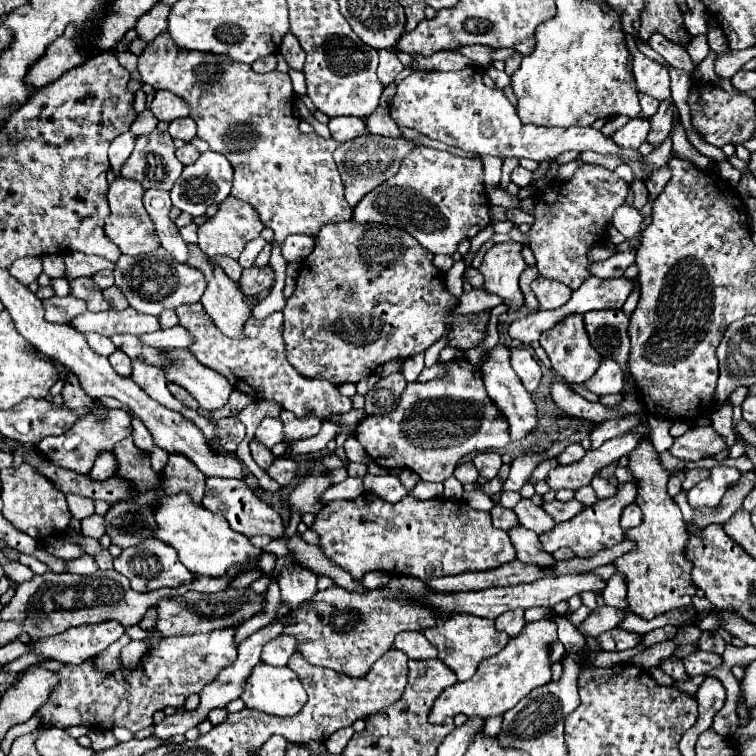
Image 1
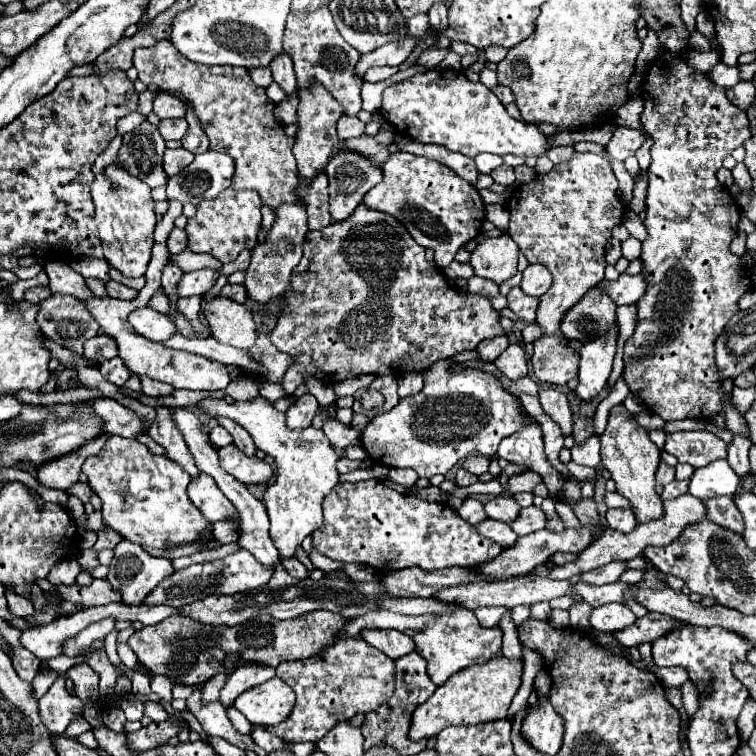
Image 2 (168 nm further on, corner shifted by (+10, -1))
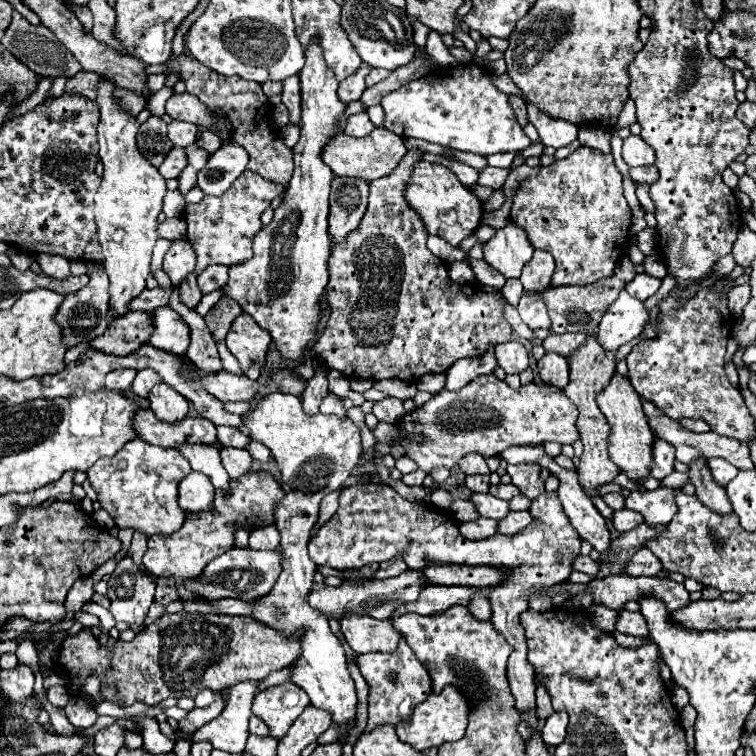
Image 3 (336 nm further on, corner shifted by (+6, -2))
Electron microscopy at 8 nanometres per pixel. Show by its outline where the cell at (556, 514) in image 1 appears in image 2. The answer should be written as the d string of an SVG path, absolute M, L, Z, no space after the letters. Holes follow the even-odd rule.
M529 506L529 508L523 508L517 516L517 520L511 522L509 526L517 532L517 536L525 536L525 534L531 534L531 532L545 528L547 518L539 506Z

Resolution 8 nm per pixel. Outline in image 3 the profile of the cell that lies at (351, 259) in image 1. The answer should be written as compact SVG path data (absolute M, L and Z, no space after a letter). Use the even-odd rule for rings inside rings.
M409 149L405 159L397 165L393 175L369 183L369 207L357 227L349 233L345 243L333 245L329 257L329 285L327 299L331 317L323 335L315 341L313 351L331 367L349 379L401 379L417 383L427 373L443 373L463 357L479 357L491 345L511 339L511 327L503 317L501 307L505 299L501 293L485 293L475 285L453 283L447 273L447 263L427 249L425 225L417 211L405 203L405 183L413 173L413 163L421 161L423 151Z

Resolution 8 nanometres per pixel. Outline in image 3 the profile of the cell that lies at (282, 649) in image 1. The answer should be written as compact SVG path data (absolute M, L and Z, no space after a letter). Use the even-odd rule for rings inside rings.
M245 681L225 691L229 699L223 713L205 727L201 727L201 731L195 731L193 741L209 741L215 749L229 753L243 753L249 737L247 723L251 717L251 701L255 685L257 683Z

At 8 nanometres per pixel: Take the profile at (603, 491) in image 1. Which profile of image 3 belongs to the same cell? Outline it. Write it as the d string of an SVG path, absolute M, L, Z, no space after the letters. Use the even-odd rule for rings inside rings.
M665 487L655 491L635 491L625 499L625 507L639 511L649 527L667 525L677 513L673 491Z

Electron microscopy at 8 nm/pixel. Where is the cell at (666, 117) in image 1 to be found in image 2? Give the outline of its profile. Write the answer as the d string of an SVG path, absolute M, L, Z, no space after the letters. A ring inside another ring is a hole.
M645 134L645 144L637 150L637 160L639 160L639 166L641 166L641 170L647 170L649 168L649 164L651 164L651 146L653 146L653 138L649 138L647 134Z

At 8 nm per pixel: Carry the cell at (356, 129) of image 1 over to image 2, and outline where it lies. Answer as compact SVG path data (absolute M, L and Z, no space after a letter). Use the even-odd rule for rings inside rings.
M341 116L337 122L337 134L339 140L349 140L349 138L357 138L365 132L365 124L359 118L351 118L351 116Z

